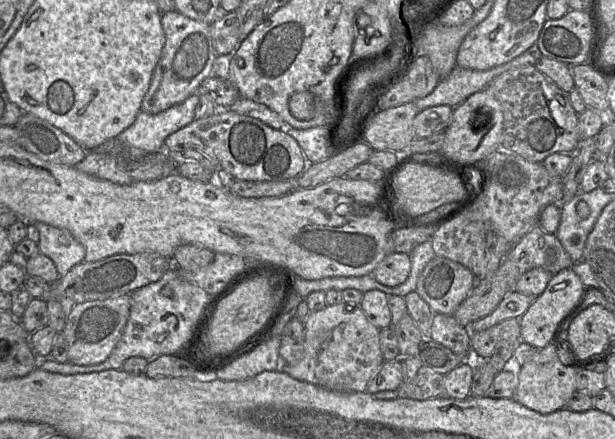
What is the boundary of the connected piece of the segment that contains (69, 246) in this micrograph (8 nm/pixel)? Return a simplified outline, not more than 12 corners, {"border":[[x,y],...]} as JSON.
{"border":[[35,222],[39,253],[60,276],[83,262],[85,247],[68,230]]}

